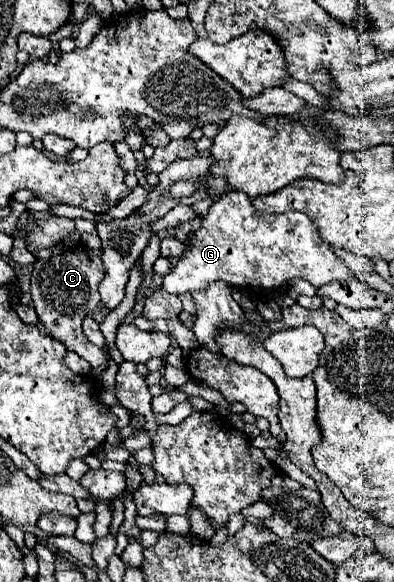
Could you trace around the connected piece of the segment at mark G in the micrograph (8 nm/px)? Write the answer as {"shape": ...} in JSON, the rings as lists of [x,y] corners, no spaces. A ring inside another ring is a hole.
{"shape":[[[233,190],[213,204],[201,228],[191,236],[189,250],[175,262],[161,286],[169,294],[185,294],[201,290],[205,284],[225,280],[237,288],[273,292],[281,290],[291,278],[303,278],[319,288],[333,280],[349,280],[355,276],[333,254],[331,244],[325,244],[325,240],[317,236],[317,228],[313,228],[301,212],[263,214],[253,208],[245,192]]]}

